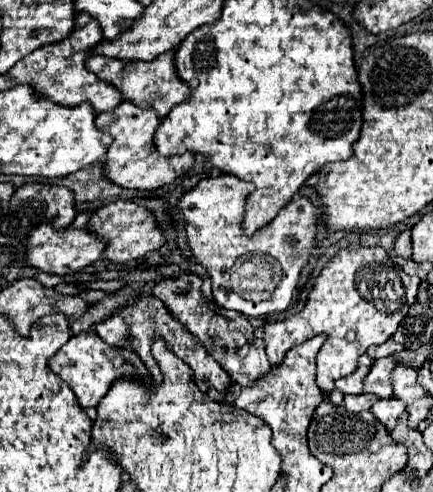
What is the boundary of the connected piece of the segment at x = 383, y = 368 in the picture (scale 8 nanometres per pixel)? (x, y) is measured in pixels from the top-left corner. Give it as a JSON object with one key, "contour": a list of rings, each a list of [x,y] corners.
{"contour":[[[392,356],[386,358],[378,358],[372,368],[370,374],[364,378],[364,392],[368,394],[376,394],[378,398],[390,398],[392,390],[390,390],[390,370],[396,366]]]}

